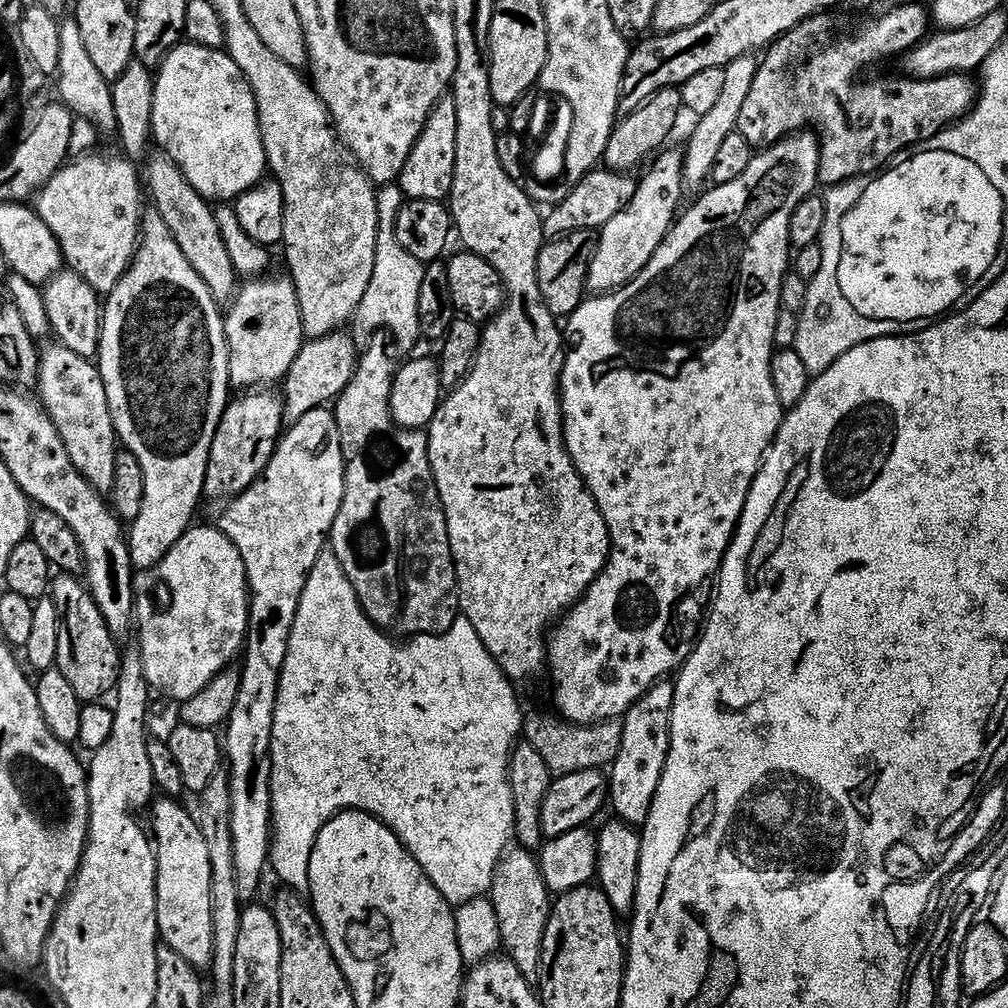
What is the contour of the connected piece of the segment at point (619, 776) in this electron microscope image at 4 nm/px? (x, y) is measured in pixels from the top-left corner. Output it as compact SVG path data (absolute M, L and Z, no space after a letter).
M666 681L623 717L621 746L610 765L609 799L610 808L612 806L615 815L627 825L643 826L650 814L650 806L654 802L654 794L669 754L674 692L675 685Z

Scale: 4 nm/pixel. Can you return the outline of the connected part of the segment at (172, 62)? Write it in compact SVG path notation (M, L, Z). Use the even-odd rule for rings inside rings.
M181 42L160 61L158 71L152 86L152 135L155 143L160 143L164 147L161 149L182 170L190 186L194 186L194 190L198 190L198 194L209 202L234 202L243 192L261 183L269 166L260 133L255 94L250 82L228 53L204 48L200 44Z

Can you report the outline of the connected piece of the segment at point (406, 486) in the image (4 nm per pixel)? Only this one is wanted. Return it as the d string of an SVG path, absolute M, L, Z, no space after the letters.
M380 424L380 428L372 428L372 436L360 436L360 440L364 440L364 444L368 444L368 452L348 452L348 455L344 457L344 497L342 498L342 506L336 515L336 527L330 536L330 551L338 558L338 562L346 574L346 578L348 580L356 580L356 586L354 588L356 596L360 600L360 605L364 607L364 613L372 619L372 623L375 624L377 628L383 630L385 633L395 634L397 637L404 636L403 638L411 638L414 636L438 636L440 633L450 630L450 626L456 621L458 615L458 589L456 587L456 564L452 561L452 547L450 546L450 538L448 537L444 507L440 504L440 495L436 489L434 474L432 473L430 458L428 457L427 431L413 430L411 428L397 428L394 432L388 432L388 424Z

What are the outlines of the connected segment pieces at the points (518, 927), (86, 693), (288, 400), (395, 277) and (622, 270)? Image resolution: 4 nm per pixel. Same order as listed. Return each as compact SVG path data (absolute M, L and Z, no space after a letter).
M512 846L500 857L500 865L496 867L496 877L492 879L490 899L498 914L502 948L507 959L512 960L514 966L518 966L527 984L539 985L544 935L548 919L552 917L554 900L544 877L540 875L539 859L529 849Z
M64 584L54 593L56 607L60 614L60 633L58 634L58 654L56 667L74 686L74 694L81 702L100 702L104 695L111 693L120 683L122 652L118 642L102 618L102 610L94 602L87 587L71 588Z
M344 330L332 332L321 339L307 341L303 345L298 358L294 360L294 365L288 371L288 375L292 380L285 376L282 381L282 389L284 389L284 414L282 413L282 420L285 425L296 424L302 418L306 418L306 414L310 414L310 410L323 408L329 402L335 401L343 389L351 383L358 361L358 349L356 350L353 338L346 333L347 331Z
M384 186L379 189L376 198L376 209L380 215L378 230L378 246L374 254L374 278L370 278L370 286L366 290L366 298L362 298L364 312L372 312L372 308L384 308L380 312L380 320L388 320L388 324L396 324L396 328L420 328L420 291L424 288L425 265L414 254L410 254L398 242L396 219L406 197L399 187Z
M661 151L651 161L652 169L645 174L644 181L641 179L637 183L632 201L599 229L600 242L596 251L600 256L594 253L592 259L596 264L591 261L588 267L586 288L589 293L607 294L626 287L647 266L658 246L671 232L678 216L676 207L679 206L680 195L684 192L686 156L683 151L668 151Z

